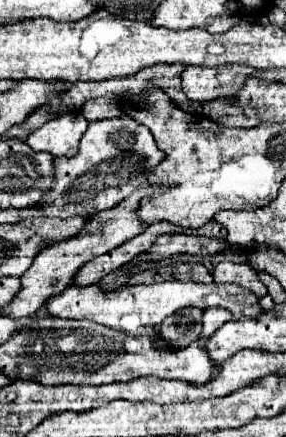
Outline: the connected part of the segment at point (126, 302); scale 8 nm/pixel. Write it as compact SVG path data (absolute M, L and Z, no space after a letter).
M155 282L155 284L137 284L137 286L123 286L117 290L101 290L99 284L91 286L75 286L71 284L57 296L47 298L45 310L51 316L59 318L73 318L73 320L91 320L113 330L125 332L127 336L155 336L159 332L161 322L185 306L197 306L205 310L207 306L223 306L231 310L233 318L241 316L259 316L263 314L259 300L251 290L237 286L237 284L197 284L197 282Z

